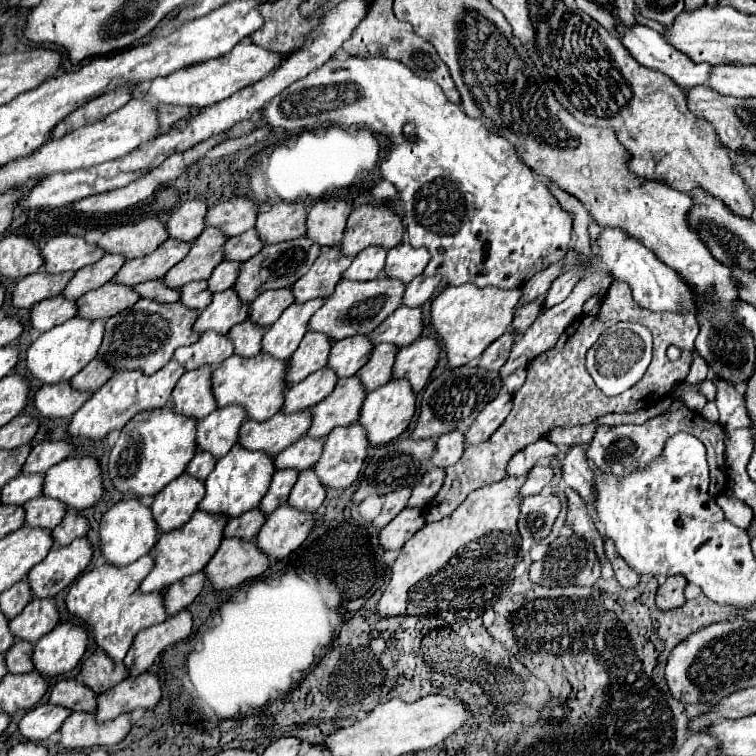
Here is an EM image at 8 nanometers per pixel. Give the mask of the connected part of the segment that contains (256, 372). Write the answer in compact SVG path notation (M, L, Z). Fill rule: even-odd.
M233 354L229 360L221 362L213 370L213 392L217 396L219 406L227 404L243 404L247 416L253 420L269 420L283 406L283 398L287 392L285 386L287 360L277 360L271 354L257 354L253 358L241 358Z

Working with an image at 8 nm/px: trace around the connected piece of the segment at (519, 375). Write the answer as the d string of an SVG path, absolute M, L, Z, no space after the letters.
M519 368L505 379L505 388L509 390L509 394L513 394L517 388L521 388L523 382L525 382L525 368Z

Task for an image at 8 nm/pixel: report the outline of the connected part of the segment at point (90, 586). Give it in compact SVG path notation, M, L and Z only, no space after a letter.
M147 554L123 568L103 564L91 572L85 572L83 576L79 576L79 580L71 586L71 590L67 594L67 610L73 616L77 616L83 624L91 626L99 648L103 648L117 662L121 662L125 658L137 632L167 620L167 612L165 612L165 604L163 604L167 588L159 590L159 592L155 590L151 594L143 594L139 590L139 584L153 570L153 562L155 562L155 558L151 554Z

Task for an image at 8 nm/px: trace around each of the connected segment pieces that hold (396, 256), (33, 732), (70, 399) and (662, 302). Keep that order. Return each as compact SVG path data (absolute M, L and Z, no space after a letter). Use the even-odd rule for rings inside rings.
M401 242L387 252L387 270L395 266L395 278L409 284L415 276L423 274L429 260L427 248L413 248L409 242Z
M55 704L35 706L19 722L19 732L31 742L47 740L51 734L55 734L61 728L61 724L69 718L71 712L73 710Z
M71 382L45 384L35 394L35 408L47 418L71 418L89 398L91 392L77 392Z
M605 228L597 238L597 258L613 272L615 280L625 280L633 288L633 298L647 310L653 312L693 312L697 314L697 306L693 300L693 290L673 272L669 266L661 264L649 248L645 248L639 240L625 236L619 228Z

